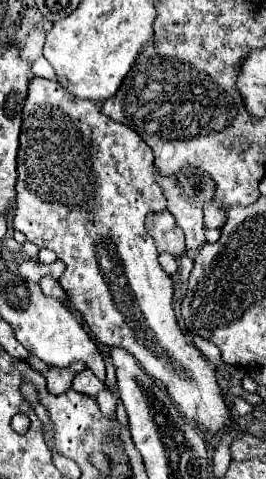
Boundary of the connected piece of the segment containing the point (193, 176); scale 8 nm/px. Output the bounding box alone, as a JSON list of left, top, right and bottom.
[154,166,216,250]

